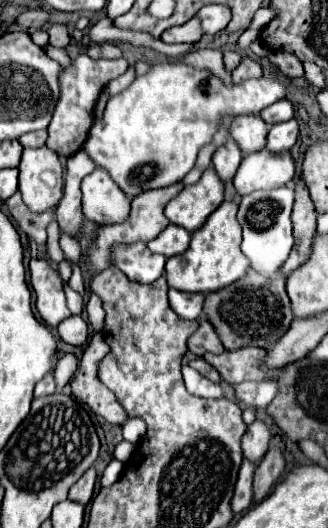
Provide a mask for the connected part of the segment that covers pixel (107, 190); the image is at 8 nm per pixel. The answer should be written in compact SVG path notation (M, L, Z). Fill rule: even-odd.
M100 166L82 180L82 212L96 224L116 224L128 218L128 198Z

